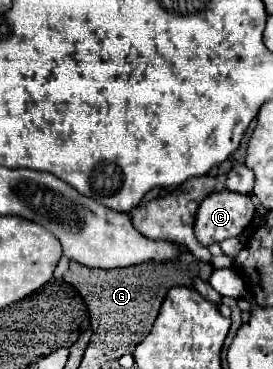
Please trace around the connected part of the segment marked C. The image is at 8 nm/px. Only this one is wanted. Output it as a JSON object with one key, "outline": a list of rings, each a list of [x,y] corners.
{"outline":[[[219,190],[219,192],[209,194],[209,198],[201,202],[197,210],[197,218],[195,218],[195,236],[203,246],[221,244],[223,240],[235,238],[243,230],[247,230],[253,218],[255,218],[255,206],[249,196],[233,194],[231,190]]]}

